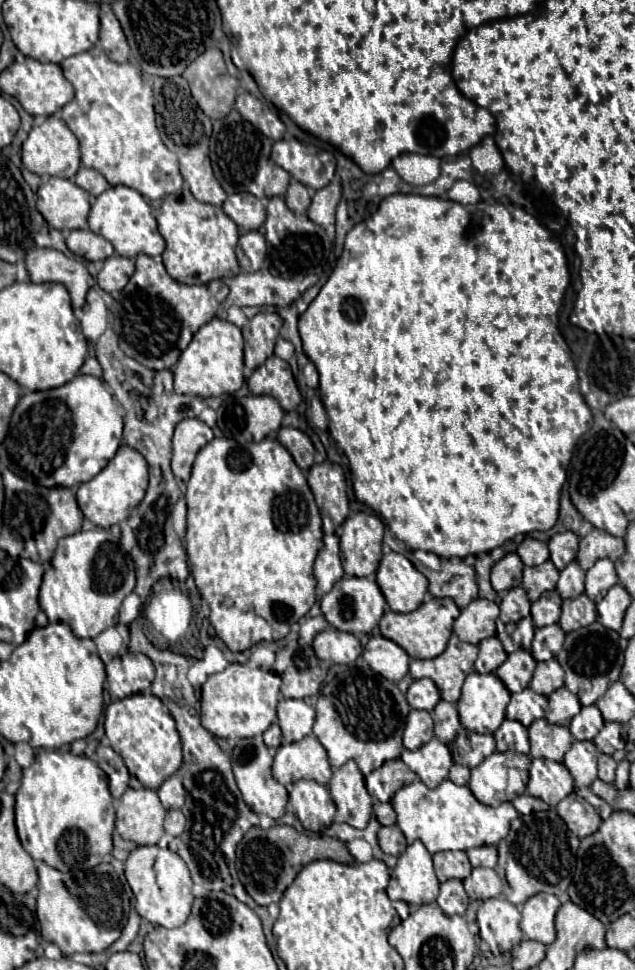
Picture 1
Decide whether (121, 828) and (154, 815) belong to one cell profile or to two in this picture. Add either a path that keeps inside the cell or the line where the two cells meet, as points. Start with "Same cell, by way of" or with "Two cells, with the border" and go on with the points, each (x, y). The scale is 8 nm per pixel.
Same cell, by way of (143, 828)

